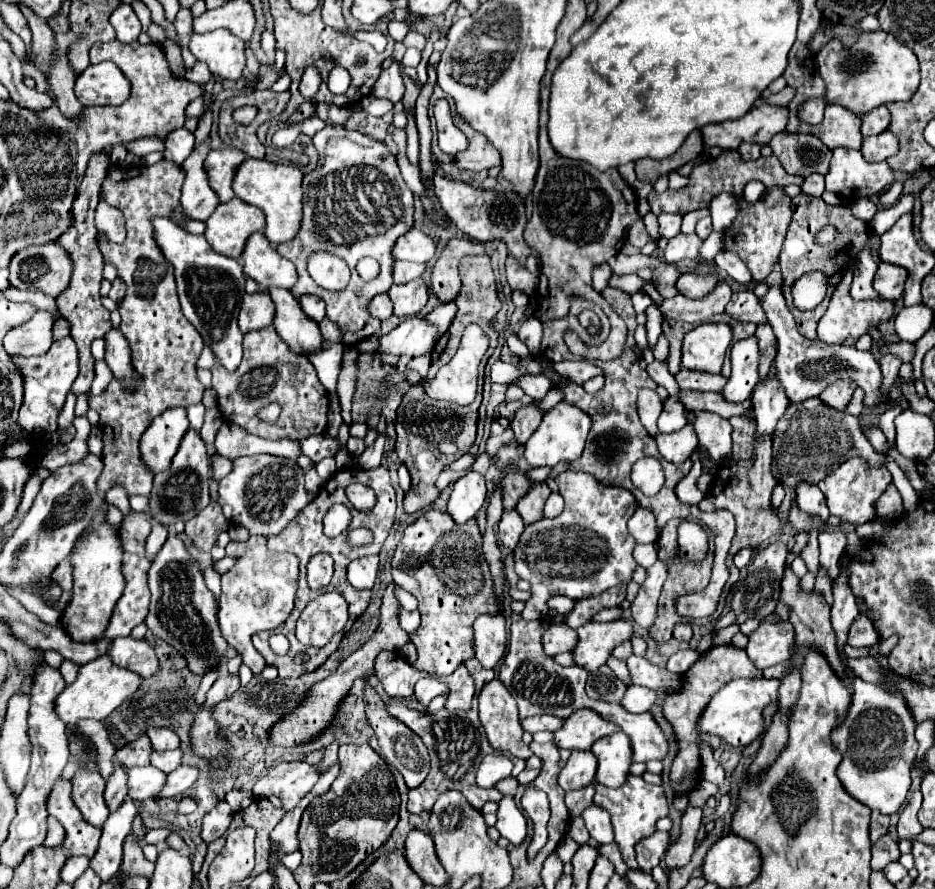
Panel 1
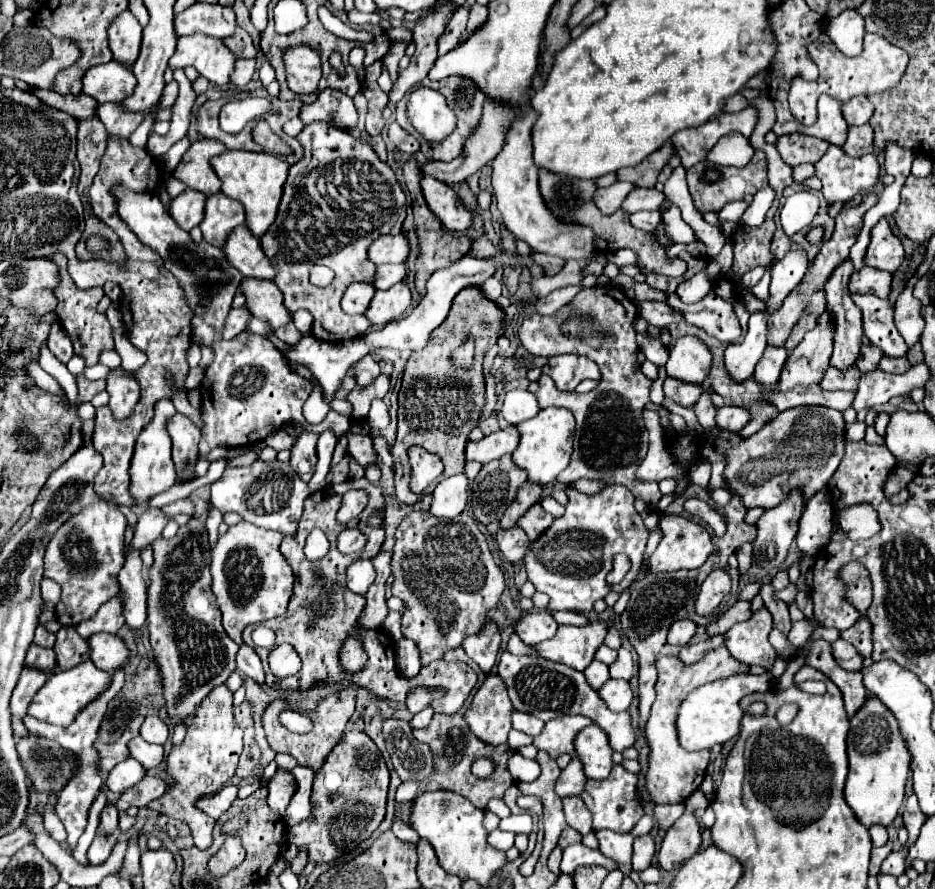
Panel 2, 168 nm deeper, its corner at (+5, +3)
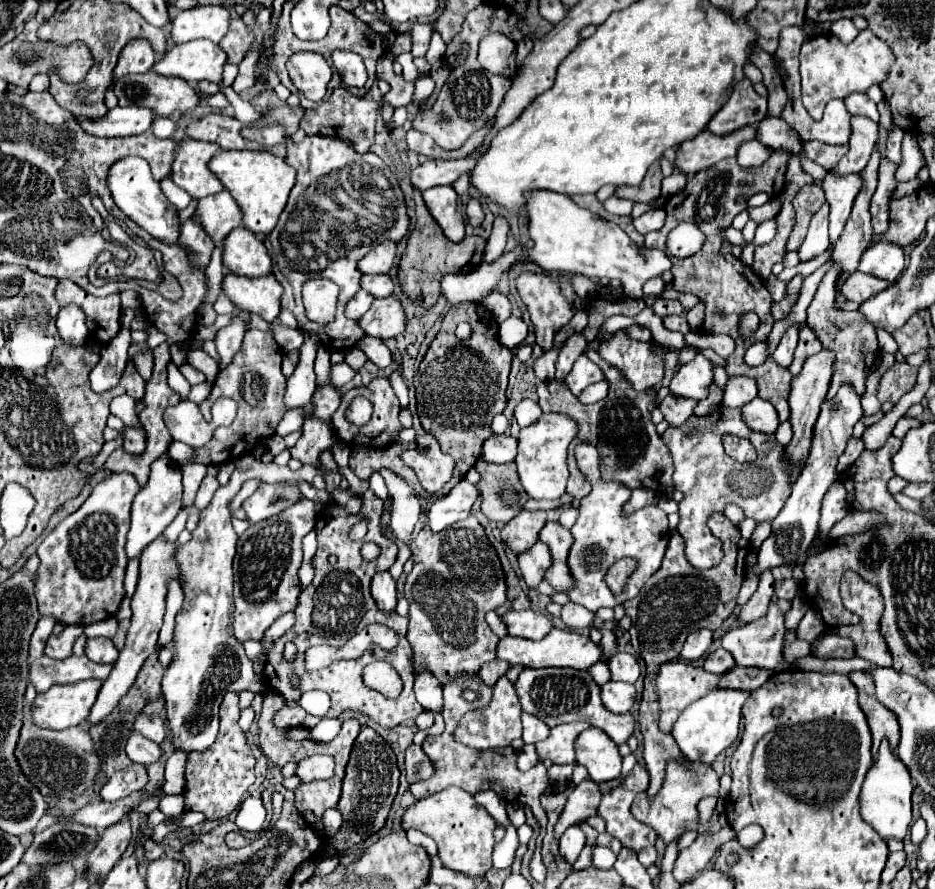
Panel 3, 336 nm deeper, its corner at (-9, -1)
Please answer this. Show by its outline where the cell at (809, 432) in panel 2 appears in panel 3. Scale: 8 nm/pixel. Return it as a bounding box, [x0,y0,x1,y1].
[663,406,793,570]

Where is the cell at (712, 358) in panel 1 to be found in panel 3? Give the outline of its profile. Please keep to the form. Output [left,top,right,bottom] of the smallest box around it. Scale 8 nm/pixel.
[669,354,715,400]

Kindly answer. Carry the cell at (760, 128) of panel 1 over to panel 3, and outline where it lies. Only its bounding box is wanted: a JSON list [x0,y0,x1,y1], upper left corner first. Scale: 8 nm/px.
[675,126,757,174]

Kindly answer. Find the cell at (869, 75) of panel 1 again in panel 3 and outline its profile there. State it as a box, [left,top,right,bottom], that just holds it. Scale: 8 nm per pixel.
[801,28,895,120]

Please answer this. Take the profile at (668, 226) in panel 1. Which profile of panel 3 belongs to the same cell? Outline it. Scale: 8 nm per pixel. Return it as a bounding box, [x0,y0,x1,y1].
[633,210,665,234]

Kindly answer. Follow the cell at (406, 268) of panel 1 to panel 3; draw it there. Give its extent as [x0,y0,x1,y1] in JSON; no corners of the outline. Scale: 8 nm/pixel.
[363,274,395,298]

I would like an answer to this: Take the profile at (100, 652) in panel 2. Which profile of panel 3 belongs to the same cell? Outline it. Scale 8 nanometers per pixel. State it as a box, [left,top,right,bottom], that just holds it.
[85,638,119,664]

